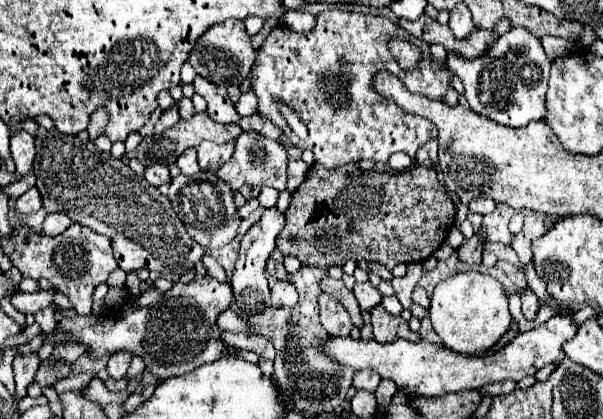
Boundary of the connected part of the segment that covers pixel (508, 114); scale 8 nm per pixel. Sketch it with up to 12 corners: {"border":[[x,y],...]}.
{"border":[[522,26],[472,60],[448,50],[476,114],[544,118],[550,58]]}

